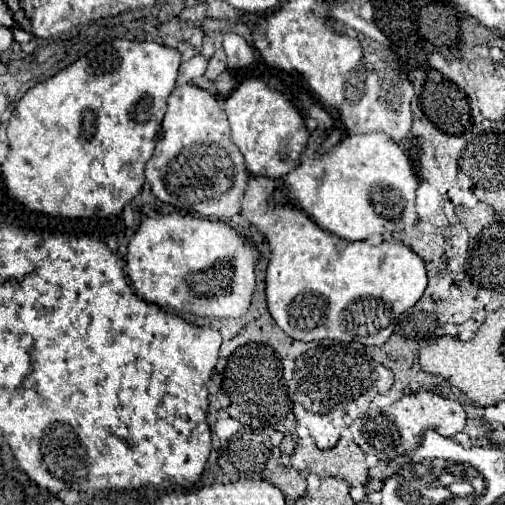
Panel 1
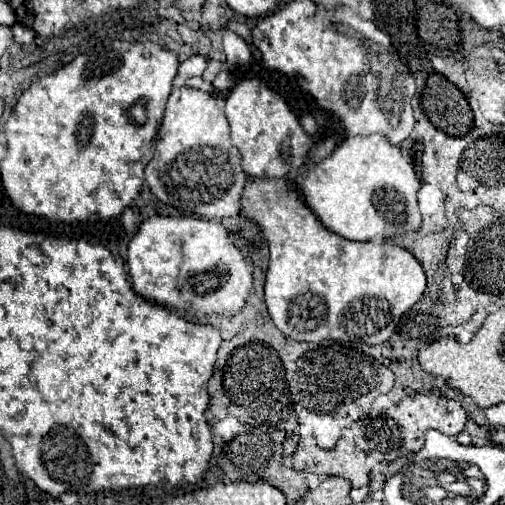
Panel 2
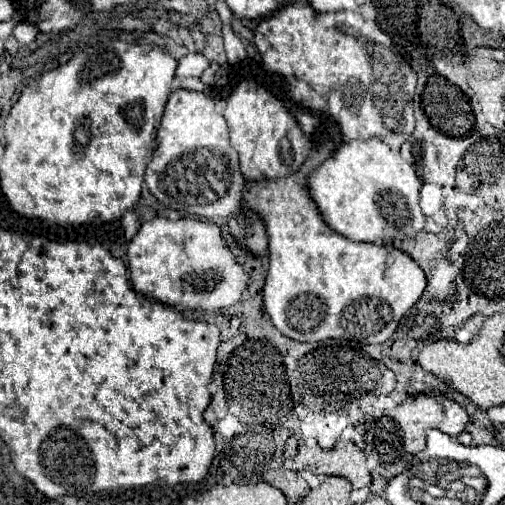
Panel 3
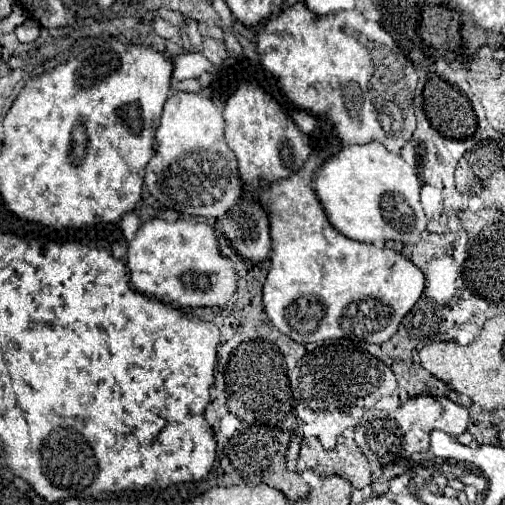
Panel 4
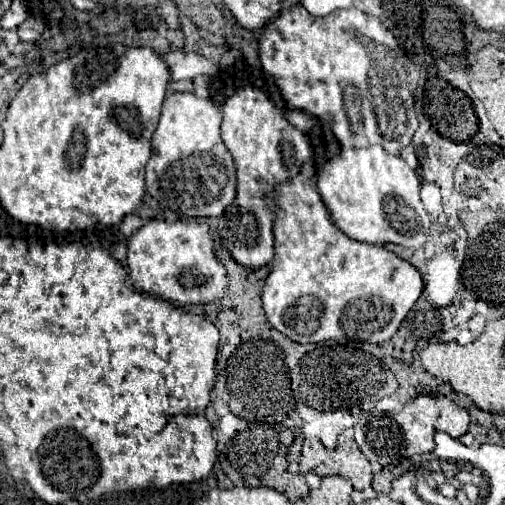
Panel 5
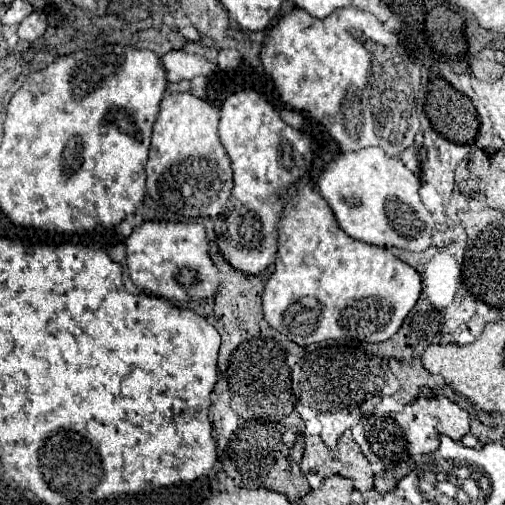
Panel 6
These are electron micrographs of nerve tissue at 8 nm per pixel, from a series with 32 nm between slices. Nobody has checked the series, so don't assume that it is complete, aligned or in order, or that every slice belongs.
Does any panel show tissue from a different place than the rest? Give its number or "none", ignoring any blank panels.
none

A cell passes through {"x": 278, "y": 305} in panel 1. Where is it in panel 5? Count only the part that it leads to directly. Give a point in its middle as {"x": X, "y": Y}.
{"x": 323, "y": 286}

